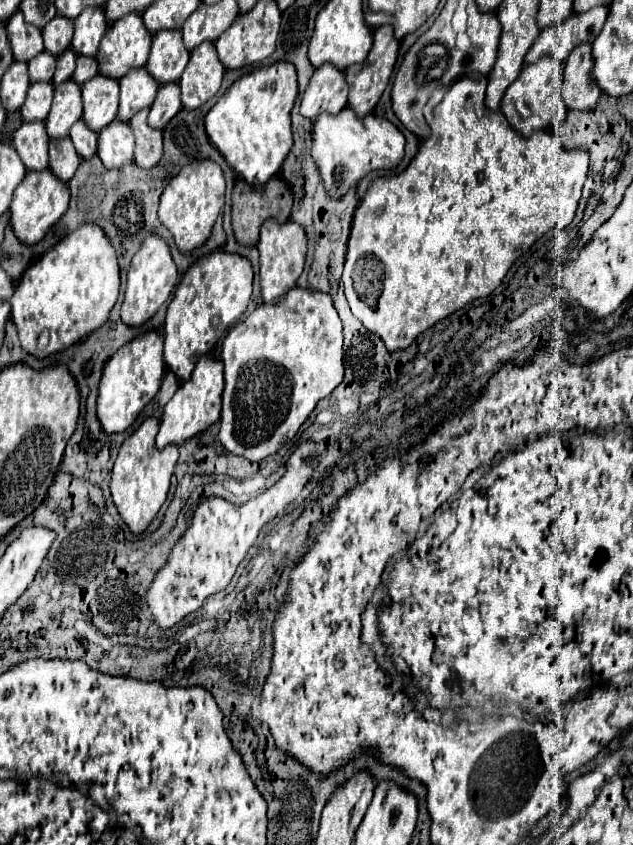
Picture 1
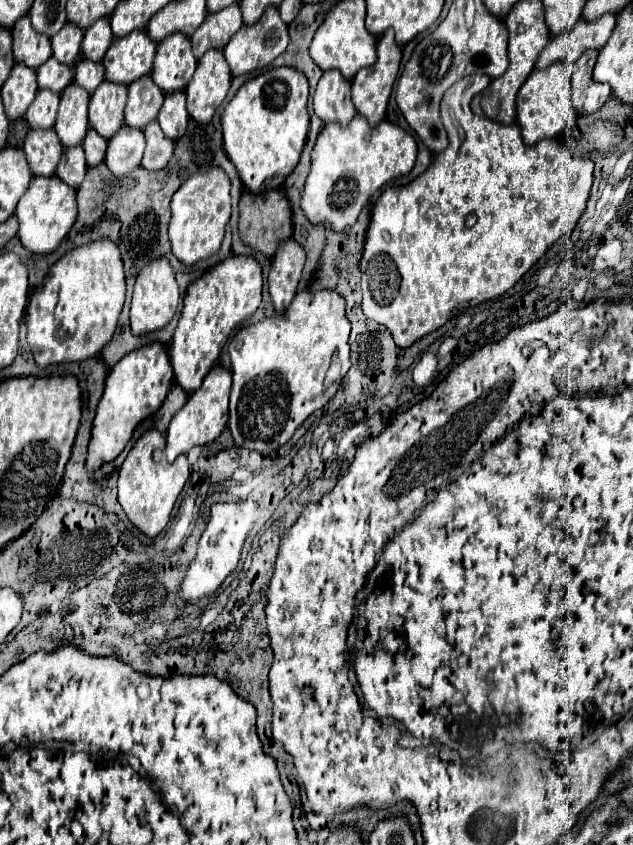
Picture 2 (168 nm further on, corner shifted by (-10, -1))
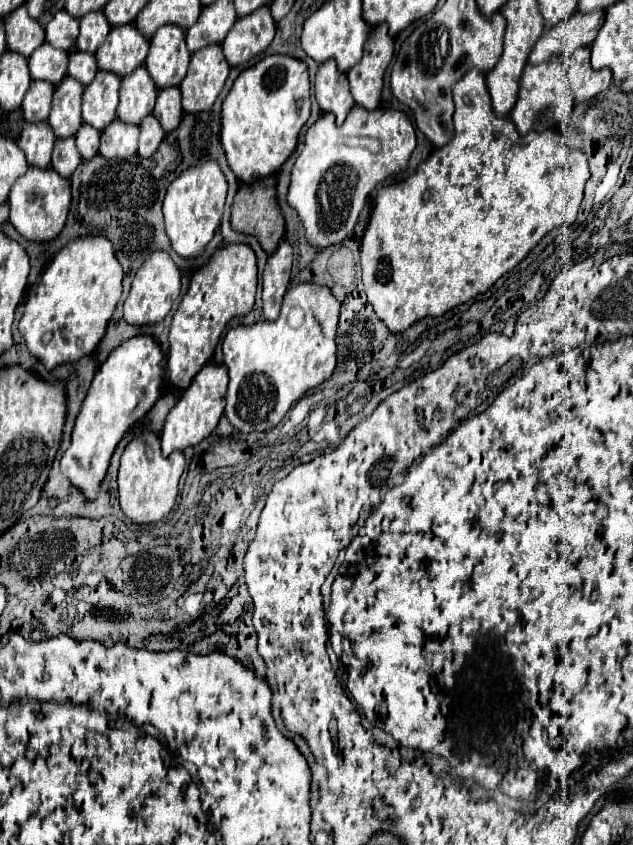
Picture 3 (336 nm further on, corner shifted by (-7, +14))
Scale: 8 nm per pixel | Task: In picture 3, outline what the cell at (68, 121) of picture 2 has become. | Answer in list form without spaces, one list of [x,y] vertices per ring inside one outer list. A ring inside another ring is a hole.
[[[64,77],[62,83],[54,89],[48,125],[52,127],[58,139],[76,135],[76,129],[82,125],[82,117],[80,117],[82,91],[84,91],[84,85],[74,77]]]

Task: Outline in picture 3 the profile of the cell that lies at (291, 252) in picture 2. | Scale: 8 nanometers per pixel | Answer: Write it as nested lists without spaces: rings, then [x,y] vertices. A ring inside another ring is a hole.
[[[282,241],[278,249],[268,257],[268,263],[262,273],[262,311],[268,321],[278,319],[282,297],[290,283],[292,269],[292,247],[288,241]]]

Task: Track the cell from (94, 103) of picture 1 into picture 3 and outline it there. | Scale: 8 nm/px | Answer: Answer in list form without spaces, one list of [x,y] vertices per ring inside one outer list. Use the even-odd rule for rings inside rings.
[[[100,71],[82,97],[82,119],[98,131],[104,131],[116,119],[120,77],[108,71]]]

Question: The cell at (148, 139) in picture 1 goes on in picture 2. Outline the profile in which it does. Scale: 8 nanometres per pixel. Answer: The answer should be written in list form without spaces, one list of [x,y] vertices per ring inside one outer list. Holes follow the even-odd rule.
[[[157,120],[149,122],[145,126],[145,138],[147,138],[147,148],[145,148],[145,156],[141,166],[147,170],[161,170],[169,164],[169,160],[173,158],[173,150],[175,150],[175,142],[169,140],[167,136],[163,136]]]

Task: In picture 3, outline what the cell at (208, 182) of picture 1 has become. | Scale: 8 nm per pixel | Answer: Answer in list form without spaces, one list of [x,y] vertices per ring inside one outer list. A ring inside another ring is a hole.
[[[206,161],[186,169],[178,179],[172,181],[164,199],[164,227],[172,243],[172,249],[180,257],[198,257],[214,237],[220,225],[224,203],[226,203],[226,177],[216,161]]]

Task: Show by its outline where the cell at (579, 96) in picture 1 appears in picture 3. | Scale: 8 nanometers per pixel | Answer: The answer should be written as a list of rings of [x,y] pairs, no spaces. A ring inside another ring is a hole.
[[[580,47],[568,61],[568,83],[576,101],[588,101],[608,89],[612,73],[610,69],[594,71],[590,67],[590,47]]]

